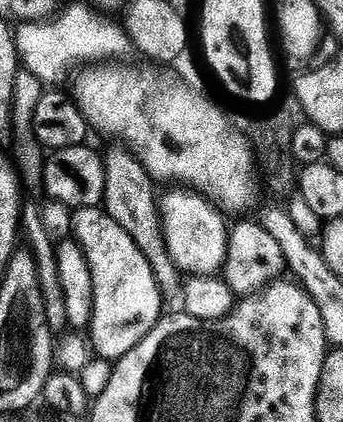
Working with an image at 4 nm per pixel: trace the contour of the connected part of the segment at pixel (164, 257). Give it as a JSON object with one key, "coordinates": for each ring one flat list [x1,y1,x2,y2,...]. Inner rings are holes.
{"coordinates":[[114,146,110,153,105,153,106,181,102,204,106,213,121,226,136,242,140,254,148,258,162,295,162,306,167,313,182,314,186,310,186,280,182,269,176,266,166,241,166,229,162,222,160,196,154,193,155,177,144,170,144,166,122,146]]}

